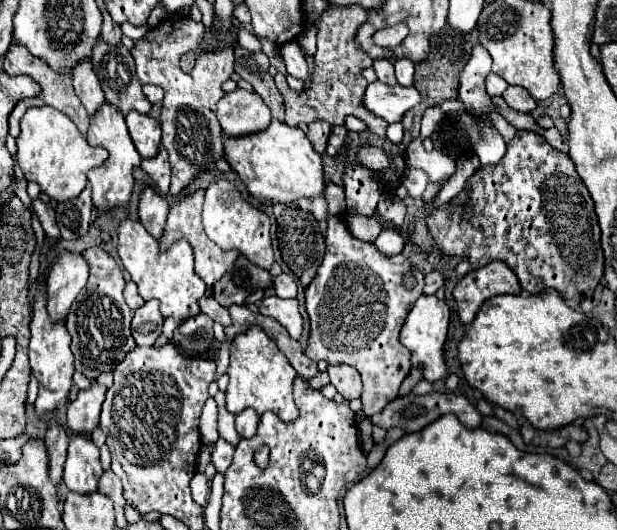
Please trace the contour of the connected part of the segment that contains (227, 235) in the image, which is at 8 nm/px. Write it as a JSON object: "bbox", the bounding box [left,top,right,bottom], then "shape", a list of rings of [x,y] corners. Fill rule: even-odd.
{"bbox":[203,180,273,270],"shape":[[[227,180],[213,182],[205,192],[203,204],[203,228],[205,234],[223,250],[239,250],[253,264],[269,270],[273,264],[273,246],[269,236],[269,216],[263,210],[257,210],[247,200],[243,200],[241,192],[235,184]]]}

